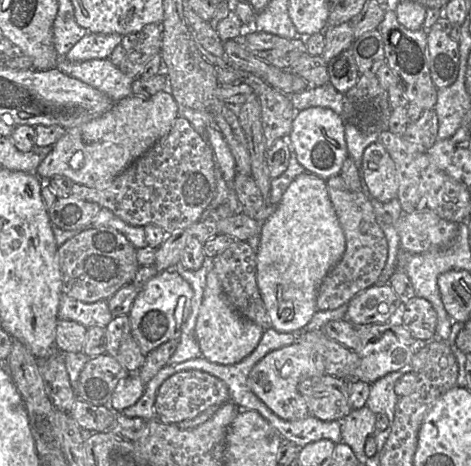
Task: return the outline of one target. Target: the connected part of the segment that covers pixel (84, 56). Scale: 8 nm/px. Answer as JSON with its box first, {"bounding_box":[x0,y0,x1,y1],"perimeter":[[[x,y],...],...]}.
{"bounding_box":[65,33,122,62],"perimeter":[[[87,33],[65,57],[72,62],[108,59],[116,46],[121,43],[122,37],[117,33]]]}

